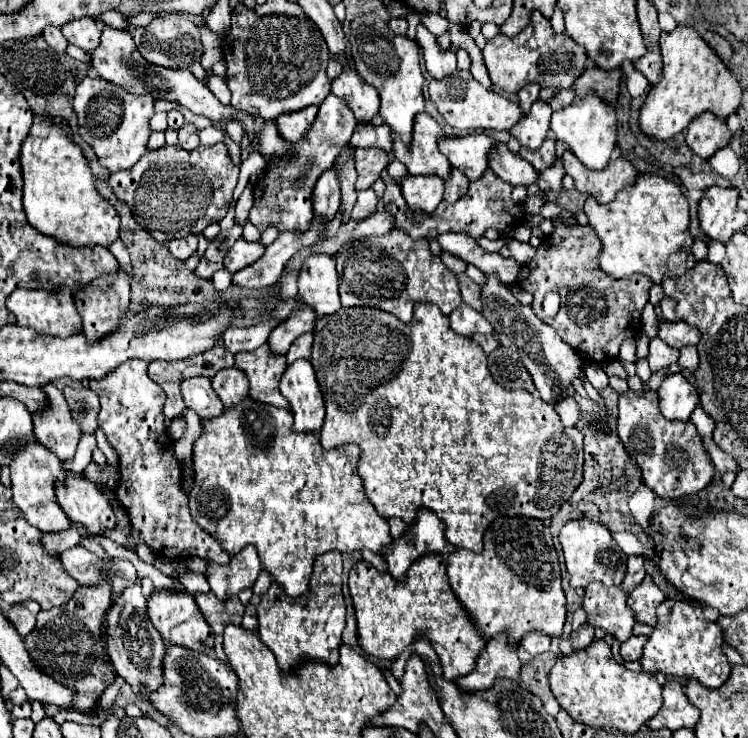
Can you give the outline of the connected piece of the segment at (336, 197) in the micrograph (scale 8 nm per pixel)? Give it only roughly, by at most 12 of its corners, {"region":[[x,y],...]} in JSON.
{"region":[[338,169],[314,187],[314,215],[332,219],[340,207]]}

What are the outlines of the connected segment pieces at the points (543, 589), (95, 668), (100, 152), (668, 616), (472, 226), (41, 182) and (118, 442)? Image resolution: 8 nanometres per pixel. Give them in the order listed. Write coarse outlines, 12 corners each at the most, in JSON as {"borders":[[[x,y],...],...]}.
{"borders":[[[498,517],[448,579],[476,627],[562,635],[548,521]],[[110,581],[40,611],[24,637],[40,671],[94,715],[116,671],[104,665]],[[102,77],[76,87],[80,137],[108,171],[130,169],[154,97]],[[666,597],[644,671],[718,689],[724,629],[700,605]],[[492,169],[456,203],[412,213],[382,171],[386,211],[412,239],[448,231],[484,237],[524,225],[512,185]],[[34,113],[24,211],[74,247],[108,247],[120,217],[82,147]],[[132,359],[90,381],[114,489],[154,553],[228,563],[188,513],[166,395]]]}

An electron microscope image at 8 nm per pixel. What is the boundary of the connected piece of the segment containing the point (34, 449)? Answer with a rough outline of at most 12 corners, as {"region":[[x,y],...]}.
{"region":[[28,441],[12,459],[14,503],[42,533],[70,527],[62,461]]}

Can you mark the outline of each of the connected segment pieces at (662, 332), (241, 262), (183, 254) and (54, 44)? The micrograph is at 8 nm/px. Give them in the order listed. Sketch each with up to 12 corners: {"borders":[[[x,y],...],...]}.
{"borders":[[[658,317],[658,337],[670,347],[696,345],[700,331]],[[246,239],[234,243],[224,267],[236,273],[256,263],[266,245]],[[192,233],[168,241],[168,249],[176,259],[188,259],[198,247]],[[54,25],[42,31],[54,51],[64,53],[68,41],[60,27]]]}

